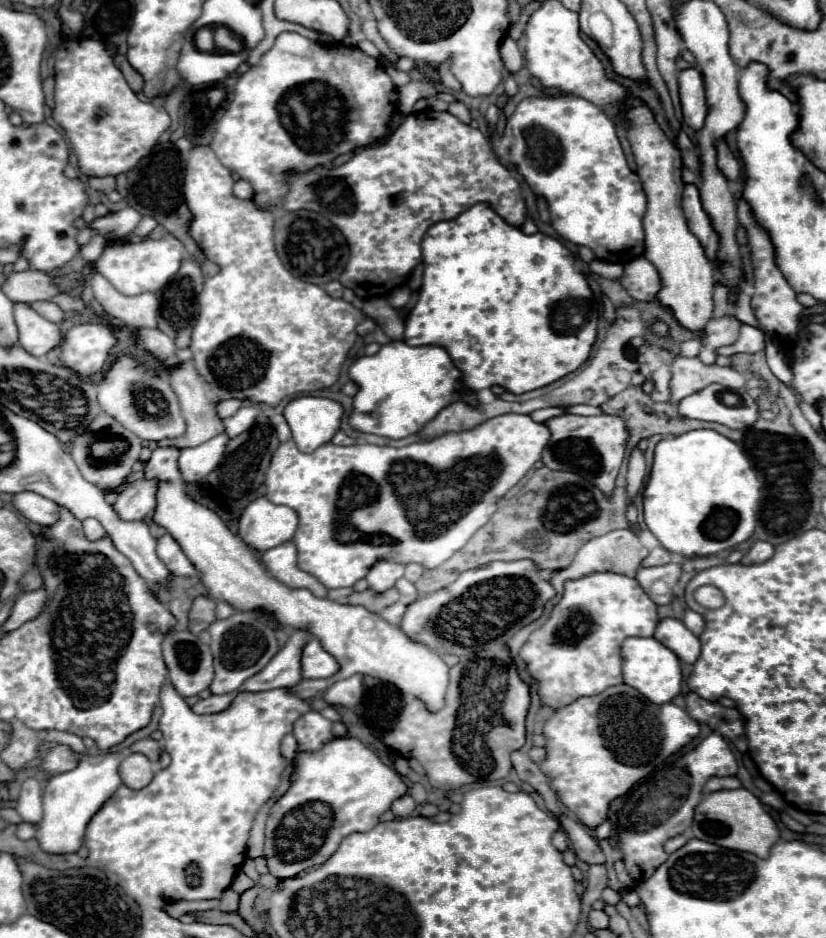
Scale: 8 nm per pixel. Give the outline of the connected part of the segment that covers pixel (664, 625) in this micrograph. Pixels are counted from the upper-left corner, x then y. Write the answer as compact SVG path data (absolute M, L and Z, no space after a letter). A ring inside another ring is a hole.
M677 618L659 620L659 624L655 628L655 638L663 646L671 648L681 658L681 662L693 664L701 652L699 638L691 630L687 630L685 624Z

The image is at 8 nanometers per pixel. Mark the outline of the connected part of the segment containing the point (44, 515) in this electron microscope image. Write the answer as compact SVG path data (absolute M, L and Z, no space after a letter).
M19 492L13 496L13 506L31 522L41 526L51 526L59 520L59 508L55 502L35 494L35 492Z

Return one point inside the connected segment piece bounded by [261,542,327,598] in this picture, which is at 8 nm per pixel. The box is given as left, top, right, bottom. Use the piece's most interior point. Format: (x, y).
(281, 561)

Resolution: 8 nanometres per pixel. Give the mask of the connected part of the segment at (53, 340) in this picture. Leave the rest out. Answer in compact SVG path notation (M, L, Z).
M15 304L15 324L19 328L19 344L33 356L45 356L61 344L61 328L35 310L29 304Z

